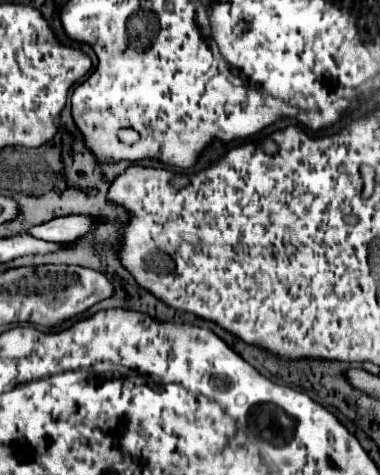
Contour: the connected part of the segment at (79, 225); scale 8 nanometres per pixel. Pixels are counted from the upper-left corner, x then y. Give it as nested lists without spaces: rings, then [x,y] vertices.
[[[66,215],[66,217],[58,217],[52,219],[48,223],[42,223],[34,229],[30,229],[28,233],[44,239],[44,241],[56,241],[56,243],[64,243],[64,241],[76,241],[88,233],[92,233],[96,229],[98,217],[88,217],[88,215]]]

